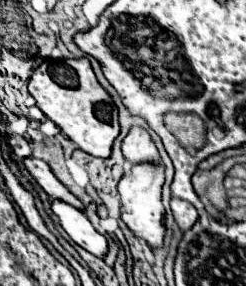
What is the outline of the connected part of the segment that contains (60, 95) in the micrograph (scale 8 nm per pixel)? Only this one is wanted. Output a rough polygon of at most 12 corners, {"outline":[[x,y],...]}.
{"outline":[[86,57],[44,61],[28,91],[82,151],[110,157],[118,109]]}

